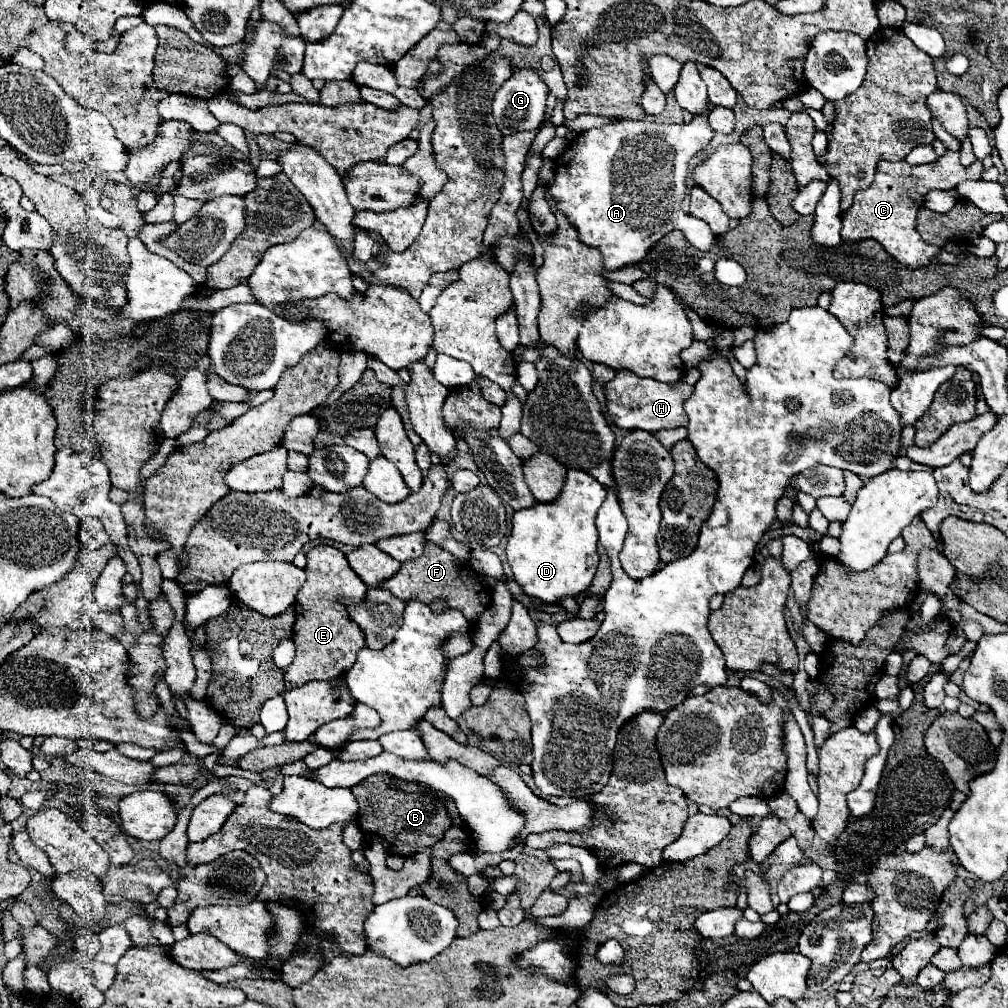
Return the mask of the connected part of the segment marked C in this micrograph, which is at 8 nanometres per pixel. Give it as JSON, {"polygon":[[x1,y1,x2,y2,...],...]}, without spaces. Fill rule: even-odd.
{"polygon":[[946,151,938,161,930,165,908,165,906,161,888,163,880,161,876,179,866,191,858,191,854,195,854,205,842,217,842,239,844,241,860,241,860,239,876,239,884,249,902,265,910,269,926,267,934,261,940,253,940,247,928,245,922,241,920,233,916,231,916,211,924,203,924,195,934,189,954,189,960,181,972,179,978,181,982,175,982,161,976,161,972,167,960,165,958,151]]}

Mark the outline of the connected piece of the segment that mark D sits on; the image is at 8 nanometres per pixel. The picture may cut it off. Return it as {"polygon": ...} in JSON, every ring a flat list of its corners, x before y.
{"polygon":[[570,469,562,493,552,503,536,503,530,509,516,511,512,517,512,535,508,539,508,563,512,567,514,579,522,587,524,595,540,599,546,605,558,605,564,597,576,597,590,589,596,567,598,567,598,531,594,525,596,513,606,499,606,487,584,471]]}

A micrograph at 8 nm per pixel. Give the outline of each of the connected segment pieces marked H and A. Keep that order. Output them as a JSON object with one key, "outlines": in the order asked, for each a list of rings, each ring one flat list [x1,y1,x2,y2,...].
{"outlines":[[[616,371,616,377,604,385,604,393,606,409,620,429,644,429,654,433,658,429,686,427,686,411,682,405,694,393,694,387,686,381,660,383,656,379,642,379,632,371]],[[709,111,696,115,685,125,658,125,650,121,612,121,600,129,590,129,580,133,572,145,558,157,556,161,556,177,548,185,548,195,556,201,556,209,570,221,578,231,578,239,596,247,602,253,604,269,618,271,626,265,640,263,648,249,656,241,660,241,670,231,682,231,686,239,700,247,702,251,712,249,716,237,704,221,696,217,688,217,682,211,682,201,686,195,686,179,688,179,688,163,690,159,706,149,712,141,714,133,708,125]]]}

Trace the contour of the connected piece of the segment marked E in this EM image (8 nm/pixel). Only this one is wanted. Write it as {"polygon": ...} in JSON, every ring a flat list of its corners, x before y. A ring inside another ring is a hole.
{"polygon":[[318,545,318,547,312,547,308,553,306,553,306,583,300,587,298,591,298,597,296,597,296,623,294,623,294,643,296,643,296,657,292,661,292,665,284,671,284,685,286,685,286,691,294,689,294,687,300,687,308,681,332,681,332,679,338,679,342,677,356,661,356,653,366,647,366,641,364,641,364,633,362,629,358,629,350,619,348,619,348,611,342,603,338,603,336,599,338,597,346,597,350,601,364,601,366,597,366,591,368,587,364,585,364,581,360,581,360,577,352,571,352,567,348,565,346,557,342,551,338,551,336,547,330,547,330,545]]}

